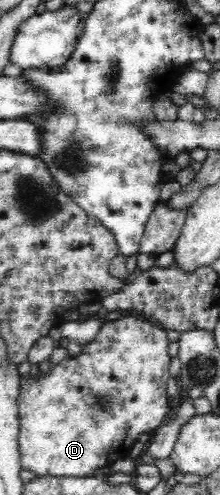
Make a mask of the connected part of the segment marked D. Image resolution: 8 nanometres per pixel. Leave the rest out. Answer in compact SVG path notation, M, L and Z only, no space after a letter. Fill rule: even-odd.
M129 314L114 321L103 321L101 329L96 338L86 346L75 357L67 356L58 366L51 366L46 378L21 378L22 386L18 395L18 448L20 453L20 465L22 470L34 473L35 477L56 476L56 477L88 477L98 473L103 467L112 465L120 459L129 456L130 449L138 441L138 436L143 432L152 433L167 418L169 412L168 394L166 394L166 382L168 382L168 355L167 331L160 325L154 324L152 320L143 315Z

